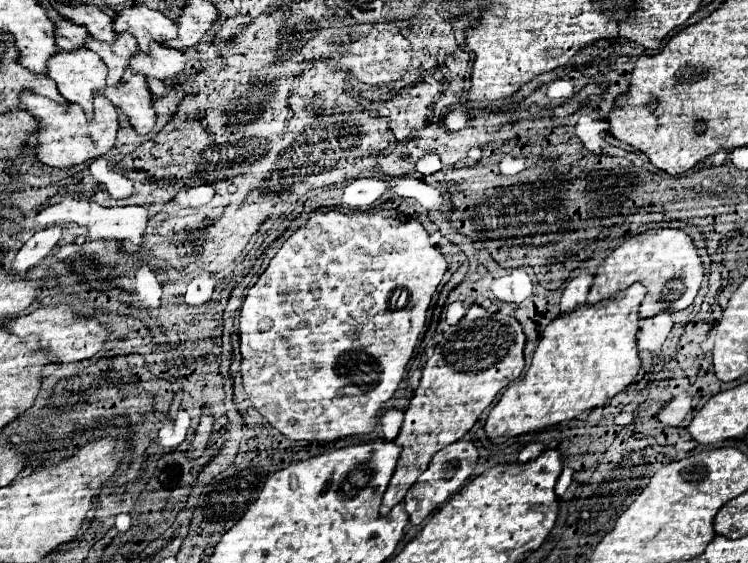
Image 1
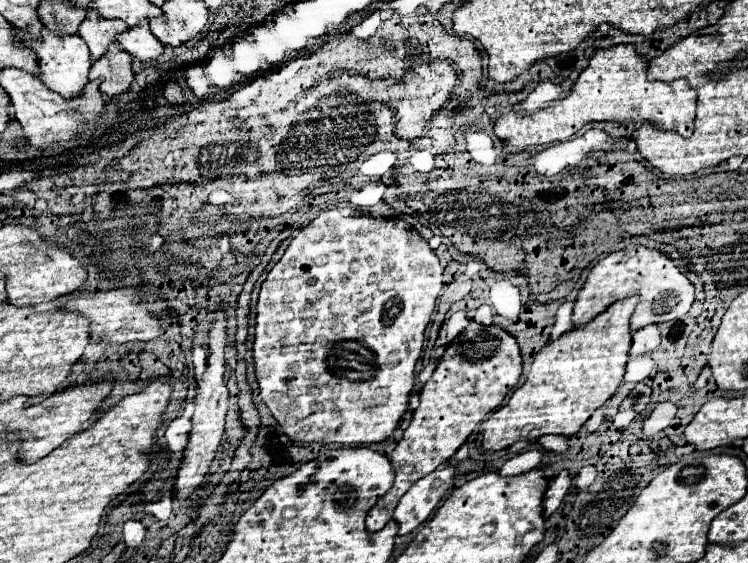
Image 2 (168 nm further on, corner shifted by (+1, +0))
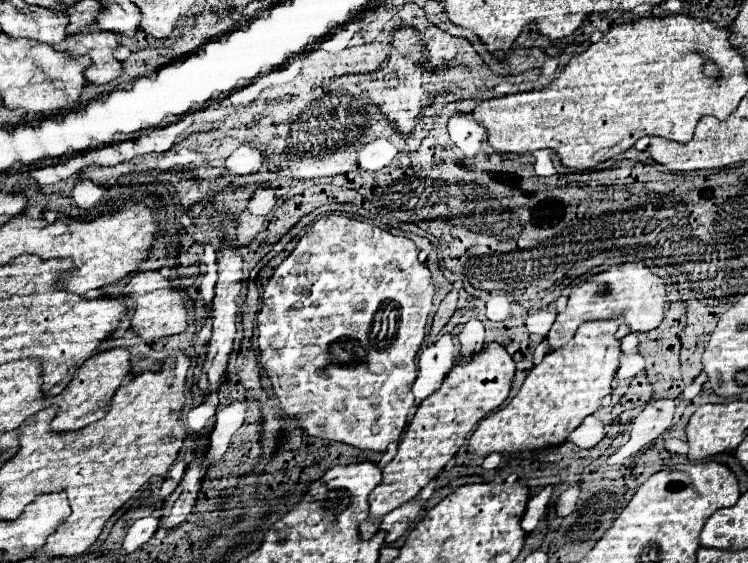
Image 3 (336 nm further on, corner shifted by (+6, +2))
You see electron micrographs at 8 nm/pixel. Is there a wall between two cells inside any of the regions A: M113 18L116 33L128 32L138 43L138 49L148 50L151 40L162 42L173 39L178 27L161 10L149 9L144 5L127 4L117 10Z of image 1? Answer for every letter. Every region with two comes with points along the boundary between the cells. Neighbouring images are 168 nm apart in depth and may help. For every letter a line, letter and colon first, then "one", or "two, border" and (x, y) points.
A: one

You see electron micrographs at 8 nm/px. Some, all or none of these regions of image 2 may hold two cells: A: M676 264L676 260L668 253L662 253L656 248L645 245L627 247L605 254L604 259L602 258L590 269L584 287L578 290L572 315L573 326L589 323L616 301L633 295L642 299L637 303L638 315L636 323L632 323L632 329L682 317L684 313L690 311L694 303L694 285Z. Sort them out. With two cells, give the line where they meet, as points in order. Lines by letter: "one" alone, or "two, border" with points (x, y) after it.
A: one

